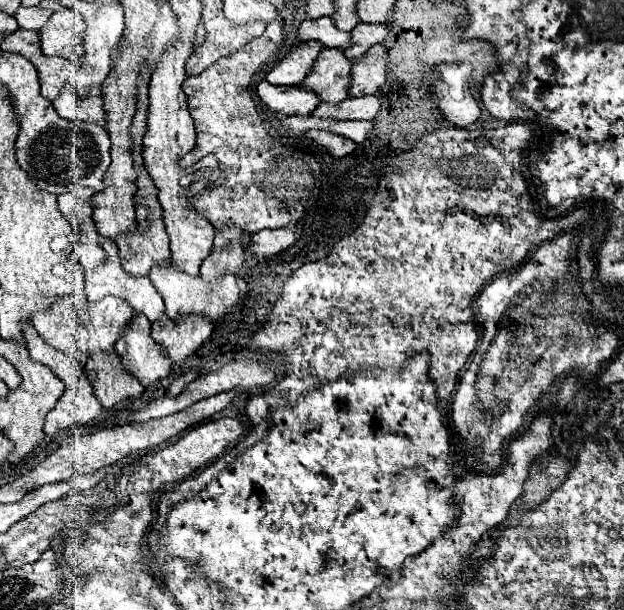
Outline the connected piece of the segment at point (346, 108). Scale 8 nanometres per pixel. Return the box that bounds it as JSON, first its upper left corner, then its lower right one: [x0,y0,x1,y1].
[312,96,380,120]

